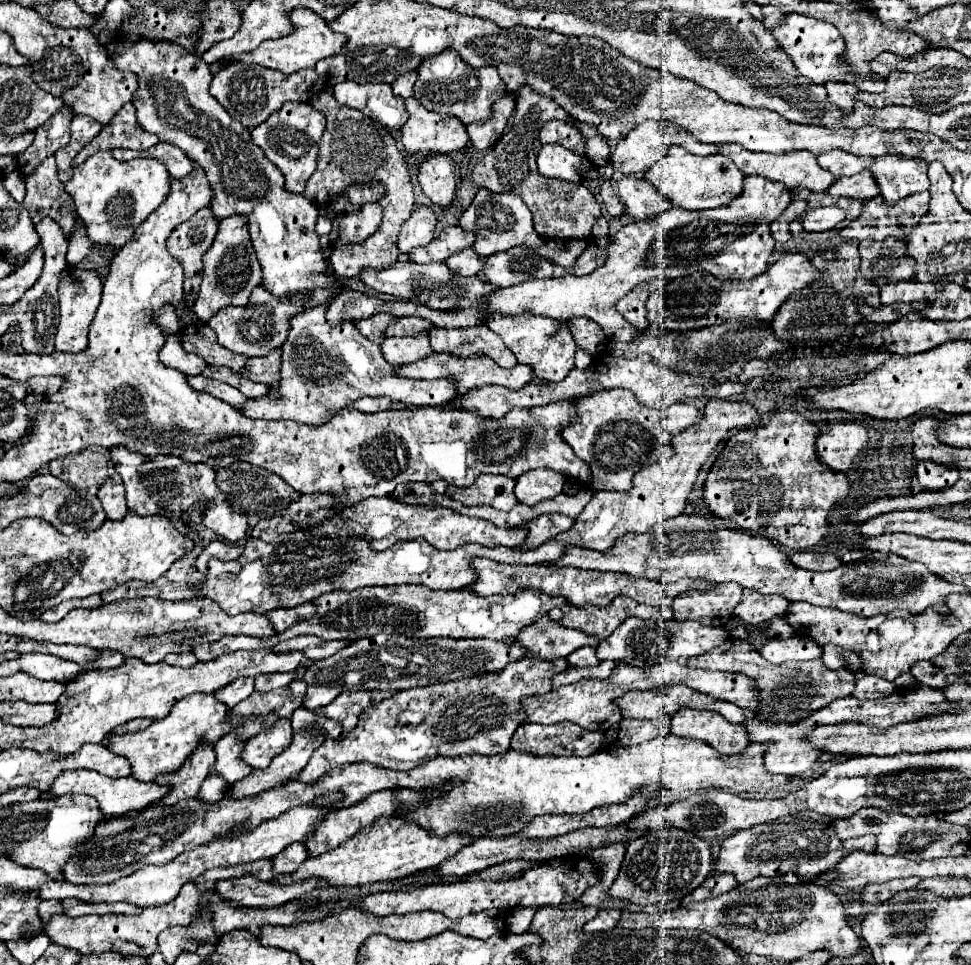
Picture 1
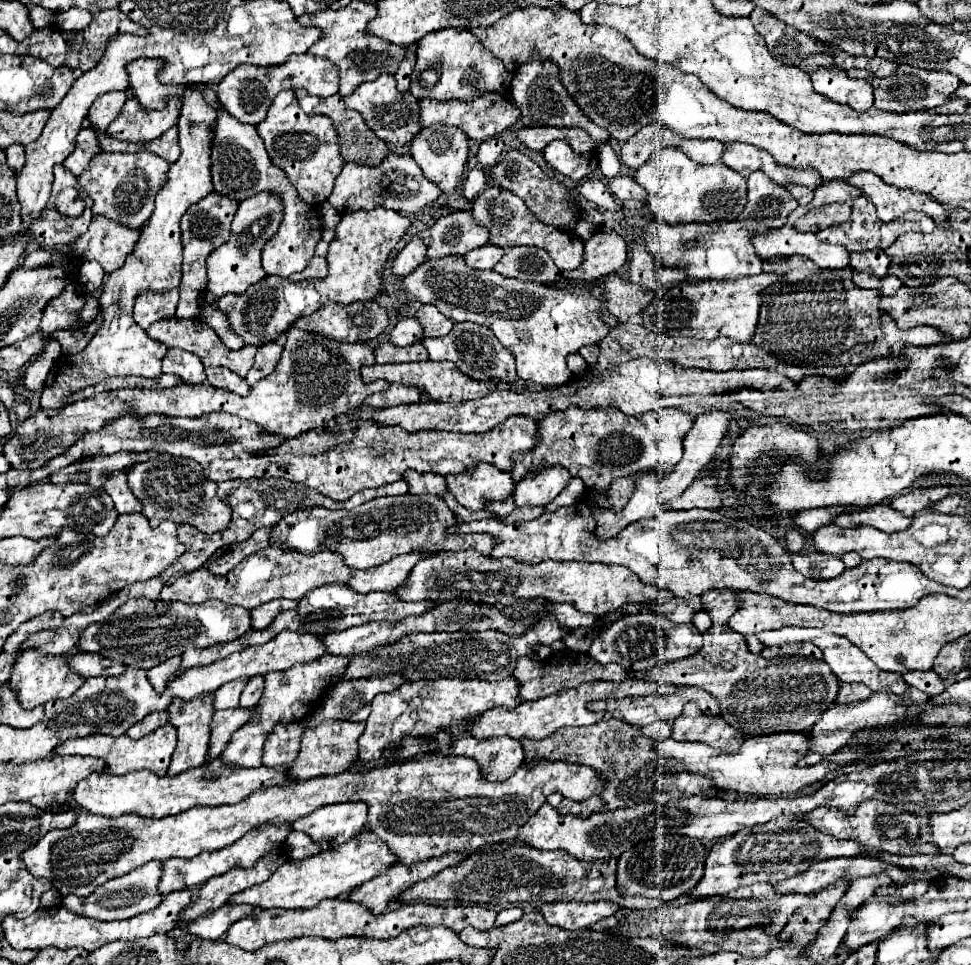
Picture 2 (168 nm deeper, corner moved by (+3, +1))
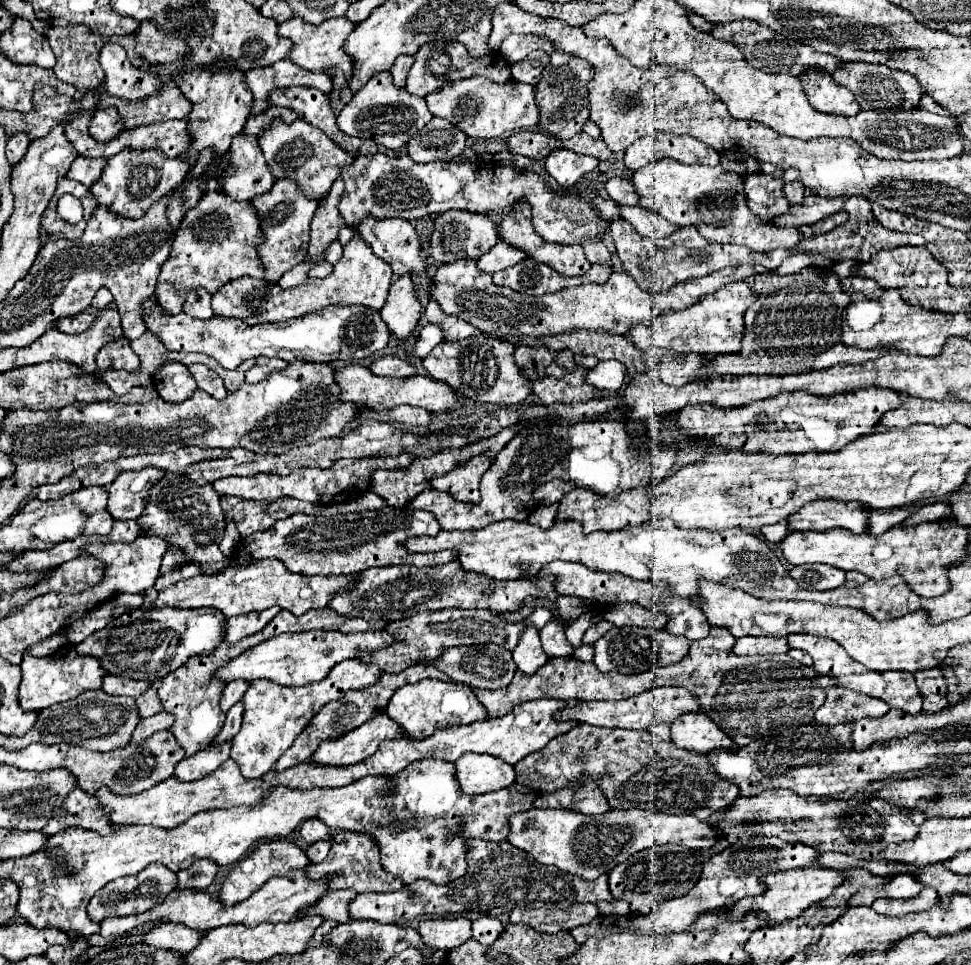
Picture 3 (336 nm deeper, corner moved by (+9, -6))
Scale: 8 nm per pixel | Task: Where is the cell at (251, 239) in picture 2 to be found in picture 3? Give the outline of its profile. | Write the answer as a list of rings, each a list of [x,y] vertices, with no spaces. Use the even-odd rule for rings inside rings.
[[[282,178],[276,180],[270,192],[264,192],[260,196],[254,196],[250,200],[256,208],[256,214],[260,218],[260,230],[264,232],[264,242],[258,246],[258,258],[264,266],[264,280],[266,282],[278,282],[284,272],[294,268],[306,258],[308,252],[308,232],[310,232],[310,220],[320,206],[318,200],[306,198],[292,180]]]

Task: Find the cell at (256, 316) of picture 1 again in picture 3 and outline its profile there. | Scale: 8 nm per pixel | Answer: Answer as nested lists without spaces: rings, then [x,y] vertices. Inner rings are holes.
[[[354,232],[354,238],[344,246],[344,256],[334,264],[332,274],[326,278],[308,278],[304,284],[282,290],[278,284],[268,284],[258,278],[238,278],[230,284],[224,284],[214,296],[212,296],[212,308],[216,316],[226,318],[240,318],[244,322],[256,324],[256,322],[286,322],[292,318],[300,318],[304,314],[316,312],[324,306],[336,304],[336,306],[350,306],[350,304],[362,304],[374,310],[380,310],[386,302],[386,294],[390,288],[392,268],[382,258],[374,256],[370,252],[370,246]]]

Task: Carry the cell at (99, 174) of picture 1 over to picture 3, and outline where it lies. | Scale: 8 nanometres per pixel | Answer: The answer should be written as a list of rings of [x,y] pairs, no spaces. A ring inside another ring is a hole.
[[[122,150],[106,160],[106,168],[98,182],[90,186],[90,194],[96,198],[98,204],[104,204],[106,208],[114,210],[120,216],[126,216],[130,220],[136,220],[138,216],[144,216],[144,212],[150,210],[152,204],[158,200],[170,196],[180,184],[186,180],[190,172],[190,164],[180,160],[168,160],[158,150]]]

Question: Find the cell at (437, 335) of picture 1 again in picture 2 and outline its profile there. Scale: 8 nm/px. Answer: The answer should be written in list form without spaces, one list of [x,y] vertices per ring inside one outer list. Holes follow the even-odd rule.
[[[456,323],[452,333],[444,335],[444,337],[424,339],[422,343],[424,343],[432,361],[454,361],[456,367],[474,381],[514,383],[514,381],[520,379],[518,373],[516,373],[514,361],[512,361],[512,353],[508,353],[508,349],[504,349],[500,345],[500,341],[496,341],[496,335],[484,325]]]

